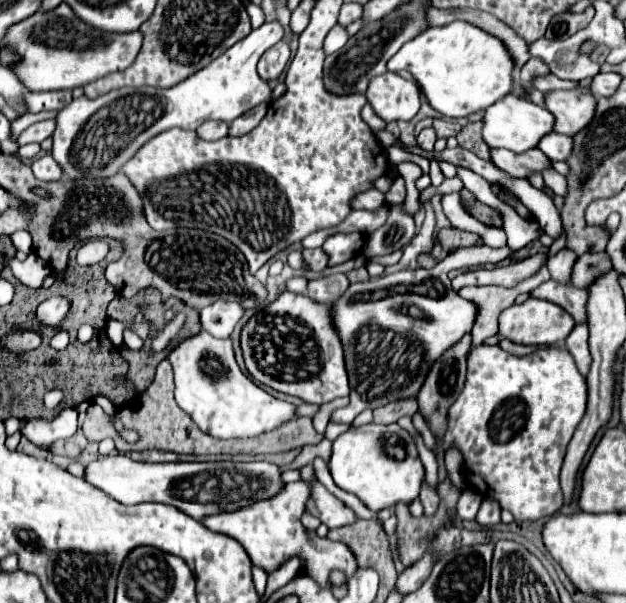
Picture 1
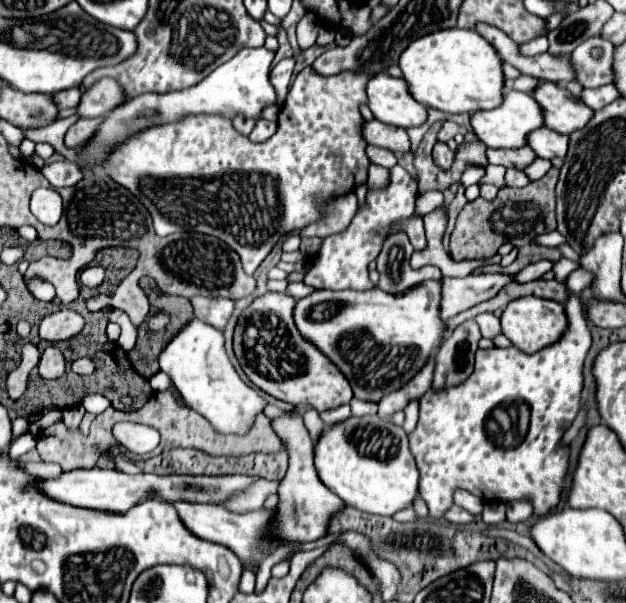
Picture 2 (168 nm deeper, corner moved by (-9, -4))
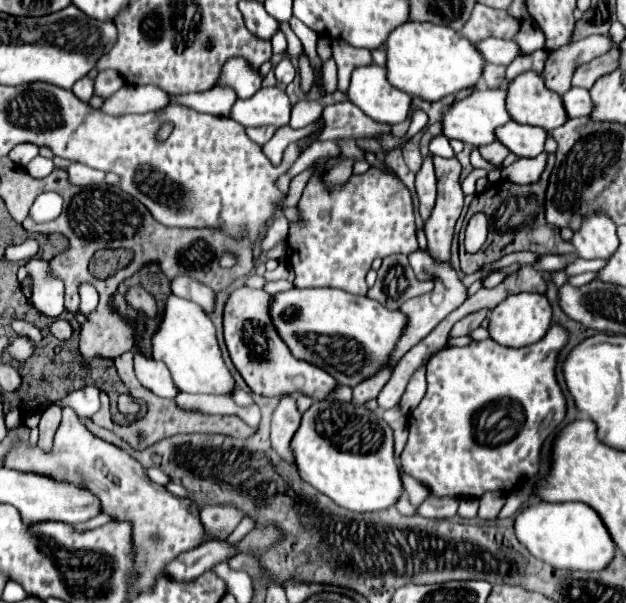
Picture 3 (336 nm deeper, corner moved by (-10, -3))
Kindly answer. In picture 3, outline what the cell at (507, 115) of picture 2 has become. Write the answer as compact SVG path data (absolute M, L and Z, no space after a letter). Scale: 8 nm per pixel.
M502 88L496 90L474 90L468 98L462 100L454 100L444 112L442 112L442 134L446 138L456 138L462 142L468 142L472 146L482 146L482 144L490 144L496 140L494 130L506 122L510 122L510 114L504 108L504 100L506 100L506 92Z

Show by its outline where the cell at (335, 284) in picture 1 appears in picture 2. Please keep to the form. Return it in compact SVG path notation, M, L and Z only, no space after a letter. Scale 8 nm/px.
M299 281L299 283L289 283L289 287L287 287L287 293L289 293L291 297L295 297L295 299L303 299L303 297L315 293L315 291L319 291L319 289L311 289L311 287L305 285L303 281Z

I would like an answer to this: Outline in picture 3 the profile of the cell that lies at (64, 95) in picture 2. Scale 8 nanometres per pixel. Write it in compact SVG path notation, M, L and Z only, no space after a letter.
M88 76L80 78L80 80L72 86L72 92L74 92L80 100L88 102L88 100L94 96L94 78L88 78Z

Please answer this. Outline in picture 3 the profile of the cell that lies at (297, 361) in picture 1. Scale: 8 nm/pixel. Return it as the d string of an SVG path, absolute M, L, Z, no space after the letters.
M238 288L226 300L226 306L224 306L224 342L226 342L232 364L236 366L236 370L240 372L244 382L250 386L250 390L254 394L258 394L258 396L274 396L274 398L278 398L282 394L302 392L302 394L308 394L308 396L318 398L318 400L328 398L330 392L336 388L336 380L328 372L324 372L324 370L320 370L320 368L316 368L316 366L312 366L308 362L296 360L288 352L288 346L280 340L278 332L274 330L274 326L270 322L268 306L270 306L270 296L264 290L254 290L254 288Z

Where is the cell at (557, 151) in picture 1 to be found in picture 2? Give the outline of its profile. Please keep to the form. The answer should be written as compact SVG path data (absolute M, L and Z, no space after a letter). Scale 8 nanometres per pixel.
M545 127L529 135L529 147L537 153L537 157L543 157L543 159L553 159L553 157L563 159L567 155L567 141L569 141L567 135L555 133Z

